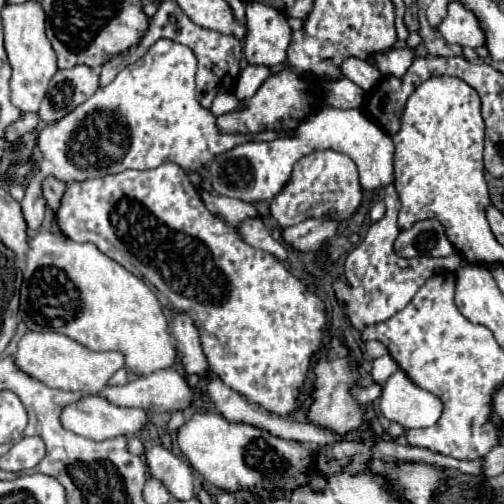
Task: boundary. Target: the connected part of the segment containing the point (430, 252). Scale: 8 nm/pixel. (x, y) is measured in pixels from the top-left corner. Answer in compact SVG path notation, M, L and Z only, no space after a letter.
M424 219L414 223L410 229L400 231L394 241L398 257L448 257L458 253L448 241L446 231L438 219Z

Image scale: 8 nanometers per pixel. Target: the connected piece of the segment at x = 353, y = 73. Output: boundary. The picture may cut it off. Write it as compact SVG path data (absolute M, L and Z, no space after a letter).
M346 59L346 63L342 63L342 73L346 79L356 83L364 91L370 91L382 79L382 75L376 67L372 67L366 61L360 61L360 59Z

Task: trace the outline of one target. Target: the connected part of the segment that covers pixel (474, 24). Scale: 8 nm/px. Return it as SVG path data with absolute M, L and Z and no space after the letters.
M450 1L448 3L448 15L438 25L440 35L446 39L448 45L458 43L460 47L480 47L484 45L486 37L480 29L478 19L472 11L468 11L462 3Z

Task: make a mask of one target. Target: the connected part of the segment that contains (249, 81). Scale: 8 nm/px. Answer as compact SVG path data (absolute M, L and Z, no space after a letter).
M248 65L246 69L240 71L238 75L238 81L236 81L236 87L234 87L234 95L242 101L242 99L250 99L258 89L260 85L266 81L266 77L270 75L270 69L268 67L262 67L262 65Z

